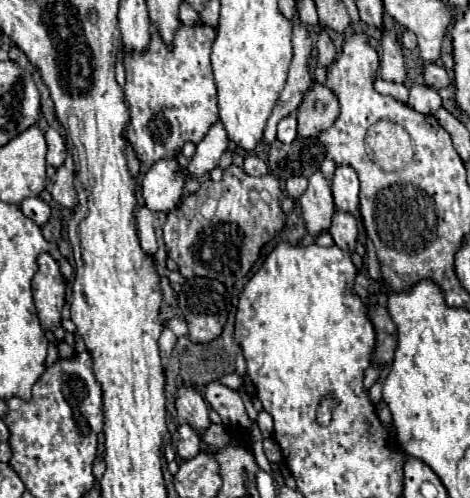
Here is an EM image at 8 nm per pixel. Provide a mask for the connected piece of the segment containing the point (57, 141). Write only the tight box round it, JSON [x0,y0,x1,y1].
[46,128,66,168]

